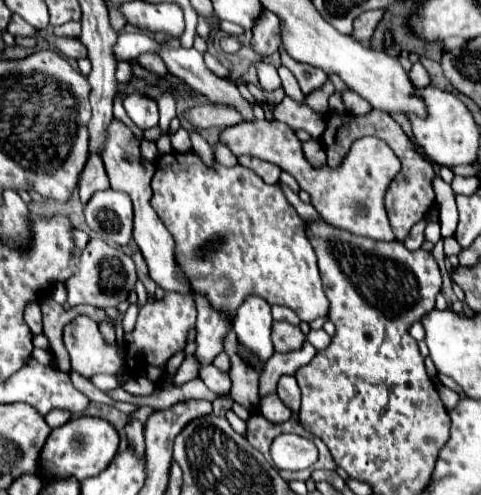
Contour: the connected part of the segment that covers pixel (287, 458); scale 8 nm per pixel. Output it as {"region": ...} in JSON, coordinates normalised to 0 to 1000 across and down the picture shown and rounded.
{"region":[[[580,879],[576,911],[580,911],[576,935],[580,947],[638,947],[663,923],[655,895],[622,879]]]}

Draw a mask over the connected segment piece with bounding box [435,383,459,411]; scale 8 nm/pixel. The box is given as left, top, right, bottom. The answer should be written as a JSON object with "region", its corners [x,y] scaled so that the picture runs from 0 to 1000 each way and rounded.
{"region":[[[909,774],[904,782],[909,782],[909,790],[913,790],[913,802],[917,802],[917,810],[921,810],[921,822],[925,822],[929,830],[938,830],[938,826],[950,818],[954,798],[950,798],[946,790],[929,786],[929,782],[925,782],[925,778],[917,778],[917,774]]]}

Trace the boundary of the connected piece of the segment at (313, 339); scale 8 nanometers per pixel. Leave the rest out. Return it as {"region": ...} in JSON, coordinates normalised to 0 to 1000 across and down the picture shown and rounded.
{"region":[[[672,665],[647,667],[636,683],[657,703],[657,707],[678,703],[688,689],[688,681]]]}

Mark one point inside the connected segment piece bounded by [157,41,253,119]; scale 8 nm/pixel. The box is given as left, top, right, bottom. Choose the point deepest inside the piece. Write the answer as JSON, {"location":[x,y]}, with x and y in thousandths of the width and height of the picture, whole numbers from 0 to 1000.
{"location":[389,129]}

